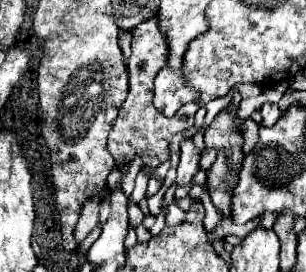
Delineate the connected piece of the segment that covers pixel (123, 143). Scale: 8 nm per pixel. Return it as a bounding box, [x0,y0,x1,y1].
[109,16,199,168]

